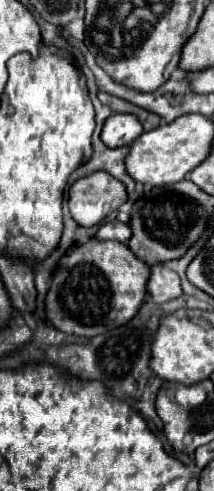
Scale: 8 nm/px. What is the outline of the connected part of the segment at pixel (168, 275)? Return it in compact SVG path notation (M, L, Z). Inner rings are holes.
M154 265L150 281L148 281L148 293L152 295L156 303L166 303L180 297L182 287L180 287L178 273L164 265Z

